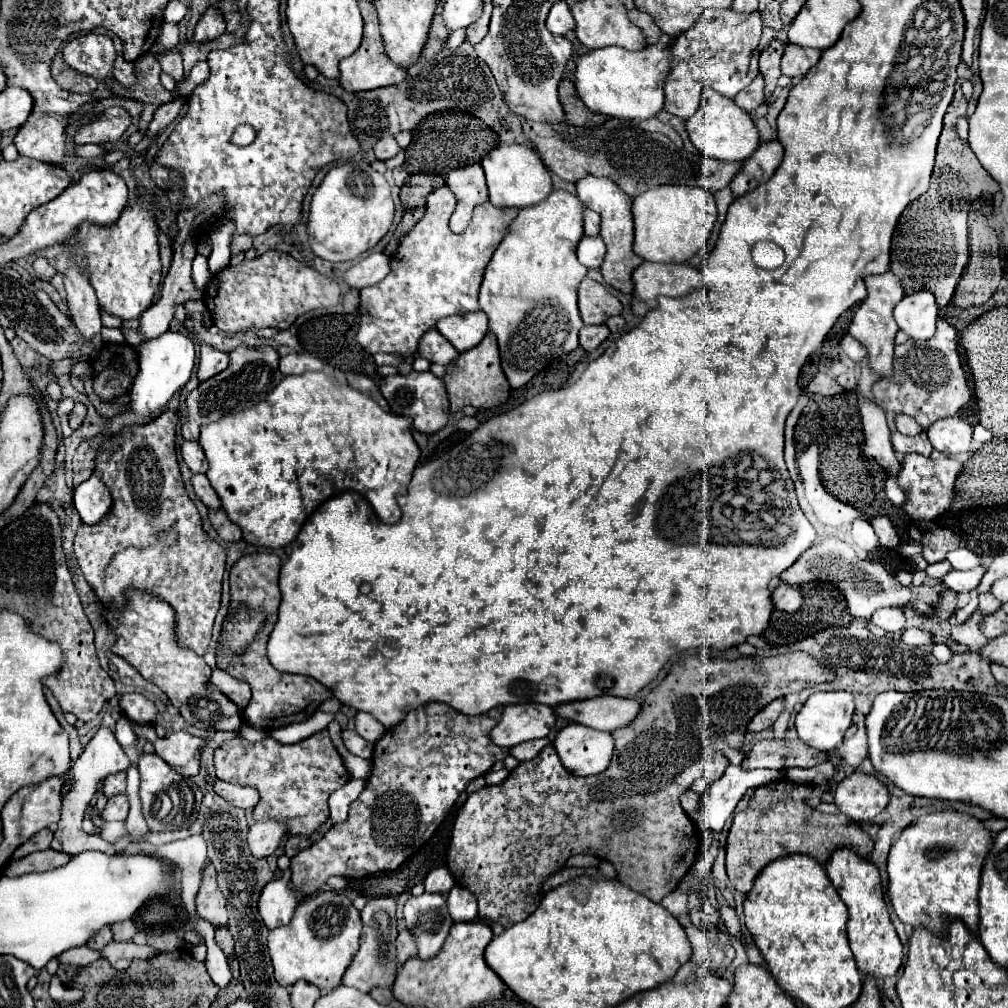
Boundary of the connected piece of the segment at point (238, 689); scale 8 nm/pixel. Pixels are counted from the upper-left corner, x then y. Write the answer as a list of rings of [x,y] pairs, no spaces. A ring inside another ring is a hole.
[[[214,668],[210,682],[212,682],[214,686],[218,686],[218,688],[240,708],[240,712],[242,712],[244,706],[250,702],[250,686],[246,686],[244,680],[238,680],[238,678],[230,676],[226,670]]]

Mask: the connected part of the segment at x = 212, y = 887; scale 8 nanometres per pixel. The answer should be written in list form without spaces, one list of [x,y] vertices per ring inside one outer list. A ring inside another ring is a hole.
[[[206,864],[202,884],[196,896],[196,910],[198,916],[210,922],[214,928],[228,926],[228,912],[226,912],[226,898],[216,884],[216,870],[212,864]]]

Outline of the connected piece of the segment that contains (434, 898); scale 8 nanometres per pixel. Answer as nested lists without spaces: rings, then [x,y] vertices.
[[[428,892],[422,896],[410,896],[404,904],[404,920],[416,940],[420,960],[432,960],[440,952],[452,928],[446,898],[442,894]]]

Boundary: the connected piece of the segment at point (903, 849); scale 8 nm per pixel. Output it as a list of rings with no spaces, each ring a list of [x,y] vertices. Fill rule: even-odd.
[[[934,812],[914,820],[900,838],[892,844],[888,854],[888,896],[898,918],[912,928],[928,928],[936,936],[944,936],[952,920],[962,920],[964,926],[978,932],[978,888],[984,858],[992,846],[992,834],[984,830],[982,822],[958,812]]]

